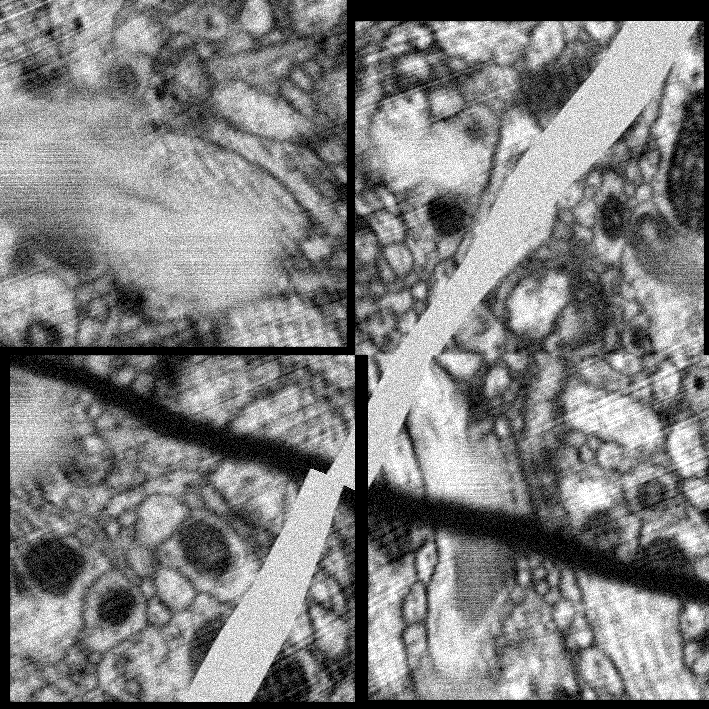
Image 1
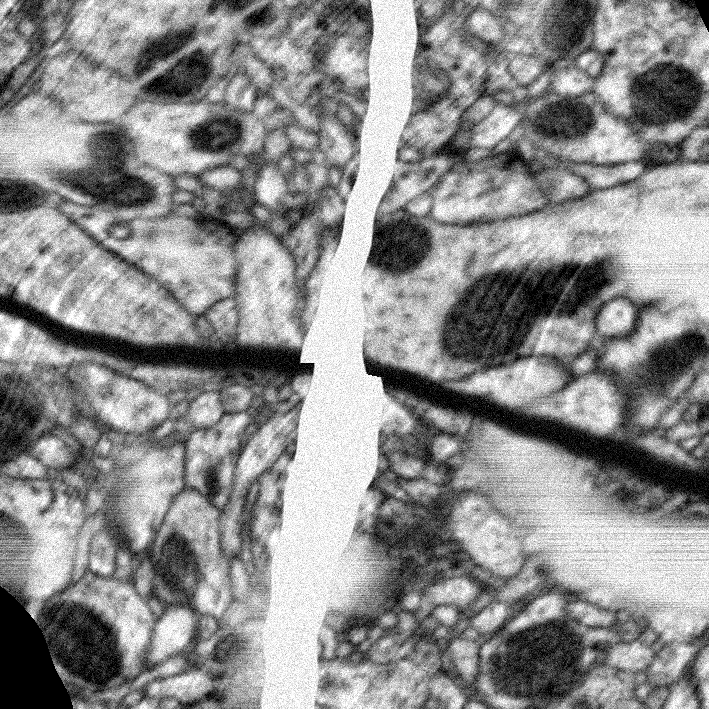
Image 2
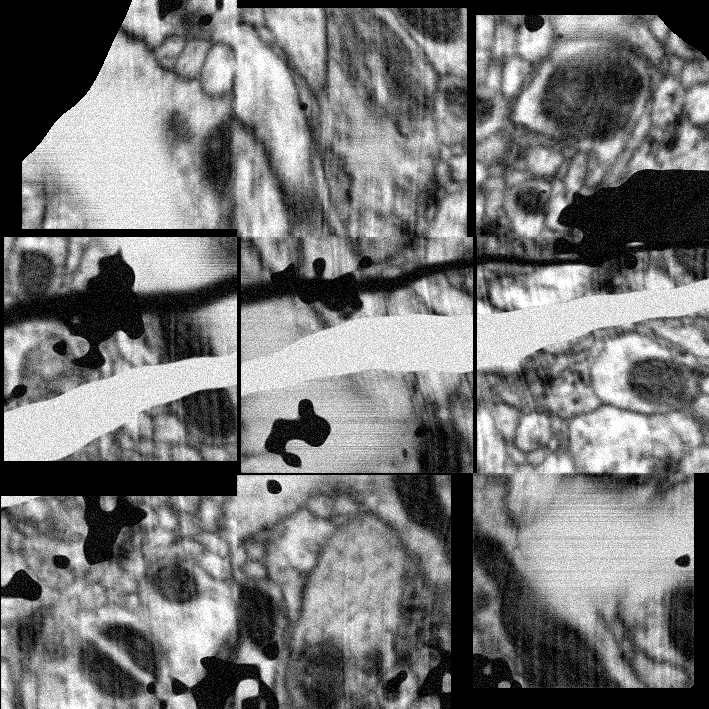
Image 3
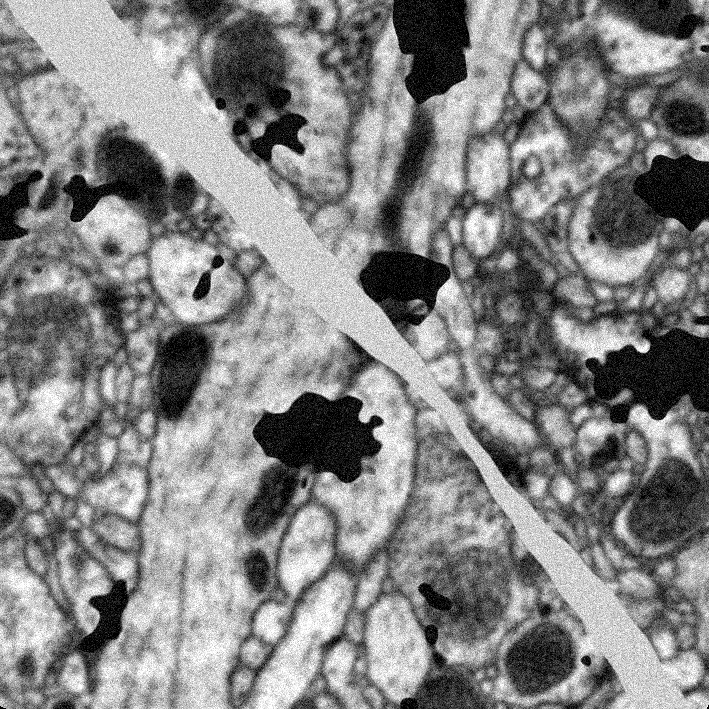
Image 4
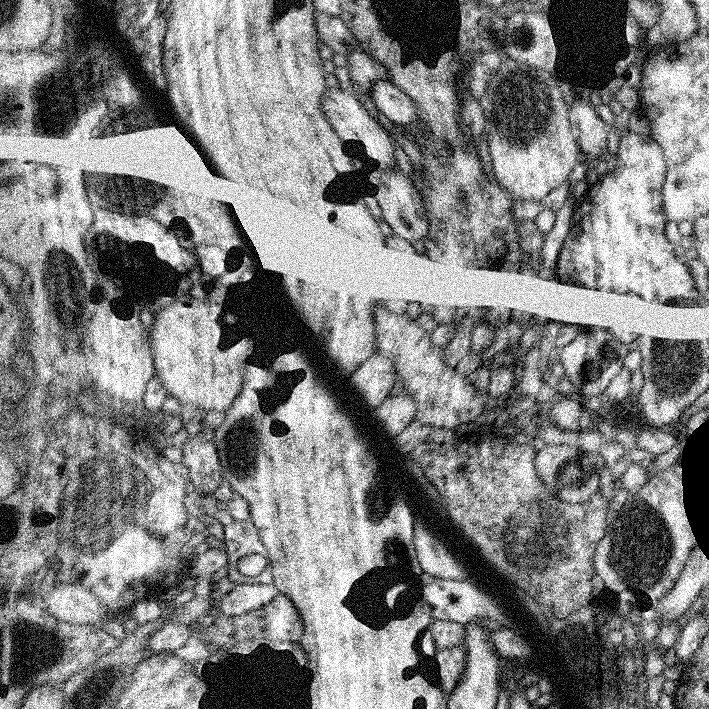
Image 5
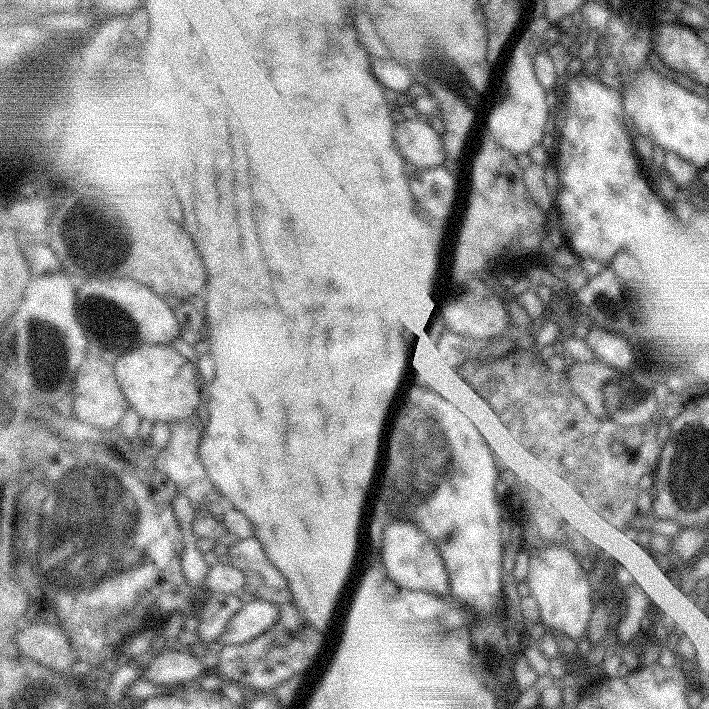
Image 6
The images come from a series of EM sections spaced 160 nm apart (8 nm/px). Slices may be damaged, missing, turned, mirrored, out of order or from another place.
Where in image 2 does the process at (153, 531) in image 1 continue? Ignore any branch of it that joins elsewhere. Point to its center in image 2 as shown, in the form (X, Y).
(497, 126)

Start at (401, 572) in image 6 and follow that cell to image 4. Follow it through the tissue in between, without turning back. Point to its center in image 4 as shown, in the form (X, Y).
(308, 554)

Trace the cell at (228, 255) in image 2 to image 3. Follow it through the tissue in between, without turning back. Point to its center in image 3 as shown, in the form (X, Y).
(293, 553)

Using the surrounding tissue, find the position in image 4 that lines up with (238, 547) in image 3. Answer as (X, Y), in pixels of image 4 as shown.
(185, 240)

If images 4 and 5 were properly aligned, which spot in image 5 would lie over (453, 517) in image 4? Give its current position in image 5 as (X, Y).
(479, 486)

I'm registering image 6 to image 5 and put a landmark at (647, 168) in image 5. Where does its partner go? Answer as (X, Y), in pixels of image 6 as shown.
(603, 108)

